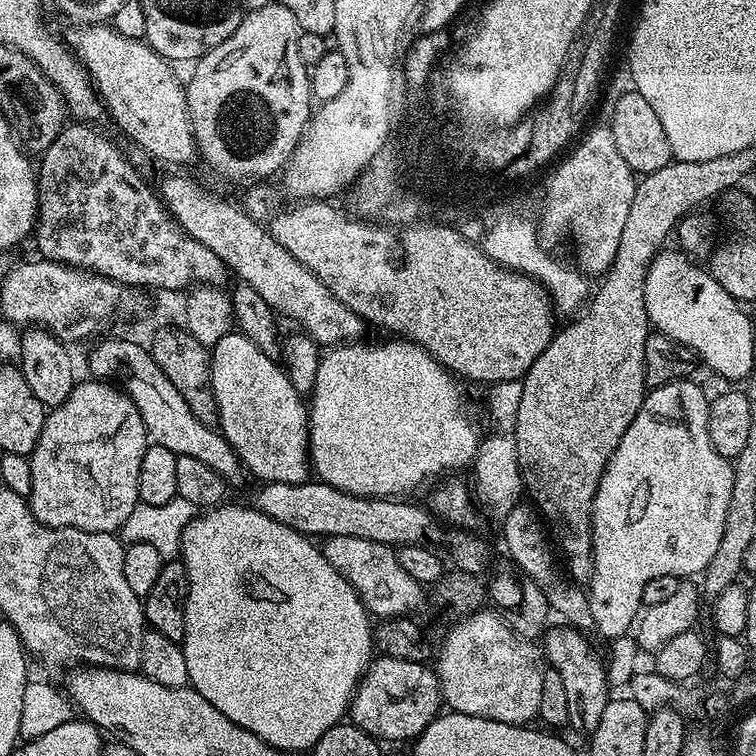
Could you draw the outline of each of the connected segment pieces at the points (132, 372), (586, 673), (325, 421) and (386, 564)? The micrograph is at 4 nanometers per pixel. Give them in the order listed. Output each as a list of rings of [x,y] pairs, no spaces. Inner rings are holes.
[[[104,340],[92,348],[88,356],[89,377],[97,380],[115,382],[123,388],[125,394],[138,406],[138,414],[142,414],[142,422],[148,431],[151,443],[166,446],[176,456],[198,458],[205,466],[210,466],[224,479],[225,485],[240,484],[246,477],[246,469],[240,463],[238,454],[234,454],[234,446],[226,442],[226,438],[211,424],[203,424],[194,418],[194,410],[186,406],[186,398],[178,394],[174,382],[162,374],[162,366],[154,362],[151,351],[132,340]]]
[[[571,626],[562,628],[549,627],[542,637],[542,656],[547,667],[552,668],[562,678],[562,687],[566,689],[566,703],[570,705],[567,727],[581,732],[584,738],[591,737],[594,730],[598,730],[598,721],[602,718],[602,710],[606,710],[610,699],[610,687],[605,661],[600,661],[598,653],[592,649],[592,644],[587,640],[588,636],[583,631],[577,631]]]
[[[384,338],[381,344],[364,344],[365,342],[345,342],[329,347],[320,356],[320,364],[317,366],[317,377],[314,378],[314,386],[310,395],[310,407],[308,409],[308,455],[310,468],[316,472],[321,481],[338,490],[348,492],[352,496],[367,496],[369,498],[404,498],[415,488],[423,486],[427,480],[439,481],[449,474],[456,474],[459,468],[467,469],[476,459],[476,451],[480,448],[481,433],[476,433],[476,424],[467,416],[468,404],[460,393],[461,381],[453,373],[439,364],[429,352],[422,346],[418,346],[413,340],[403,338]]]
[[[330,536],[323,541],[322,551],[326,562],[354,586],[358,598],[363,602],[373,617],[380,620],[391,620],[393,616],[406,616],[415,613],[420,604],[422,586],[402,570],[402,562],[398,562],[395,547],[382,542],[370,542],[366,538],[346,538]]]

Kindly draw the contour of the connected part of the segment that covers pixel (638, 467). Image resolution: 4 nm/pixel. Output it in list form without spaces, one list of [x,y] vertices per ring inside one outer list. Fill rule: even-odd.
[[[692,378],[672,380],[669,384],[663,384],[651,389],[644,397],[644,404],[638,410],[634,422],[630,422],[630,430],[622,434],[622,442],[614,450],[602,478],[598,482],[598,490],[594,494],[592,503],[592,578],[587,581],[586,593],[590,606],[590,615],[593,619],[593,629],[600,631],[605,638],[626,636],[633,631],[641,611],[642,590],[646,582],[654,578],[662,578],[662,574],[670,574],[681,578],[692,578],[692,575],[703,573],[704,568],[714,558],[718,550],[718,542],[722,542],[722,530],[726,526],[726,510],[730,510],[730,490],[734,486],[732,477],[733,461],[727,460],[714,445],[710,443],[708,430],[708,405],[709,397],[704,397],[704,392],[692,381]]]

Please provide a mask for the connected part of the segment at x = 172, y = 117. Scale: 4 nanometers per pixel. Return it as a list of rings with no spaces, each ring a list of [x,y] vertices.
[[[107,23],[72,26],[66,35],[66,43],[88,71],[107,115],[109,112],[134,143],[145,148],[154,159],[165,160],[168,164],[188,164],[197,159],[196,139],[188,117],[188,94],[169,61],[159,56],[144,40],[126,38],[126,34],[118,34],[118,30]]]

